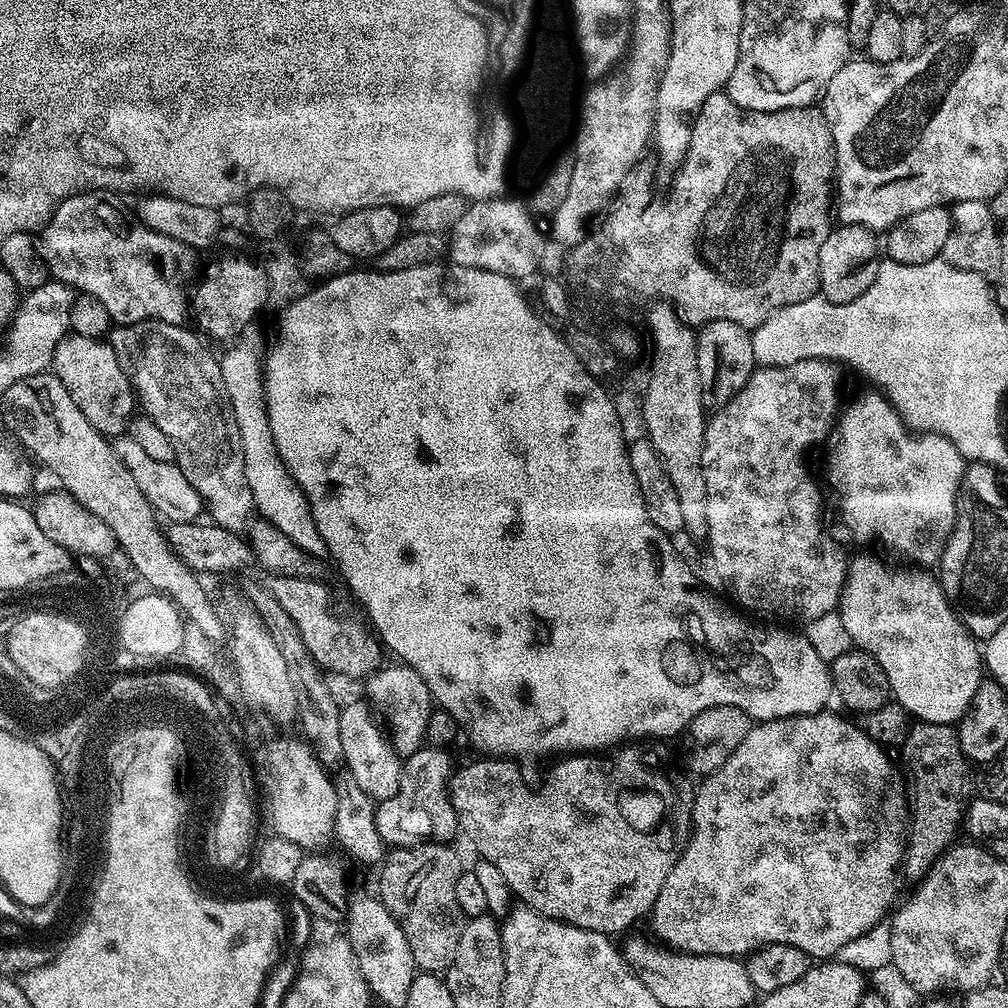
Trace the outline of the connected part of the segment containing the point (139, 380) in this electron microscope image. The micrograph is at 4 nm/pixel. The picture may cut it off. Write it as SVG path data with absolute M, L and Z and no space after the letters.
M147 320L141 324L113 327L110 343L118 354L120 364L132 379L132 387L136 389L142 403L143 415L152 420L154 426L158 426L158 430L162 430L162 434L170 438L170 442L174 442L176 464L182 474L186 474L186 482L190 482L190 486L194 486L194 490L198 490L198 494L203 498L207 515L212 515L209 516L211 523L231 532L244 534L253 523L256 503L246 482L246 466L242 458L242 438L238 434L238 422L234 422L234 410L226 394L226 382L222 382L219 359L215 355L212 357L211 350L203 344L205 341L193 332L184 324Z

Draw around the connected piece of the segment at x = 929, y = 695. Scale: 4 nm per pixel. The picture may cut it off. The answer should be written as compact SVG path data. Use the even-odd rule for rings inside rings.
M853 559L840 594L838 611L853 645L859 651L869 652L878 666L886 670L895 703L909 717L926 724L955 725L959 721L985 679L986 669L977 637L968 632L963 622L956 617L935 575L880 574L876 572L874 561Z

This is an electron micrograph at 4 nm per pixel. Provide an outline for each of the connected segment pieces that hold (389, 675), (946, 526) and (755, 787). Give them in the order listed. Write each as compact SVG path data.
M403 662L393 665L393 668L381 667L380 671L367 677L366 696L382 715L393 750L405 758L425 747L427 724L434 709L434 701L426 682L422 682L422 674L418 674Z
M872 390L874 392L864 392L861 396L856 396L848 405L839 409L831 427L830 435L826 441L828 448L828 461L824 464L824 476L828 479L828 488L836 495L836 504L840 507L840 516L844 519L846 527L852 531L852 536L862 543L868 544L871 540L881 540L892 552L897 552L900 556L905 556L908 560L913 560L916 564L939 565L940 556L944 552L948 539L950 538L954 526L956 525L956 506L960 498L960 484L964 481L966 461L964 455L957 450L954 442L950 442L945 436L940 436L936 432L919 432L913 430L905 424L899 410L892 405L883 391Z
M832 710L753 723L746 738L742 738L738 750L726 758L721 768L699 781L700 789L697 790L696 797L690 800L692 823L688 843L684 845L684 852L678 862L674 862L674 870L666 874L666 882L662 882L662 890L658 890L658 898L650 913L652 932L661 940L657 941L677 953L687 953L689 956L737 958L747 957L768 944L785 944L798 946L798 950L807 956L824 962L835 957L836 952L846 946L846 942L852 942L866 930L881 923L889 915L892 883L896 876L898 880L902 868L906 847L906 813L910 808L909 797L904 797L904 780L884 752L887 751L867 731L847 724L835 716Z

